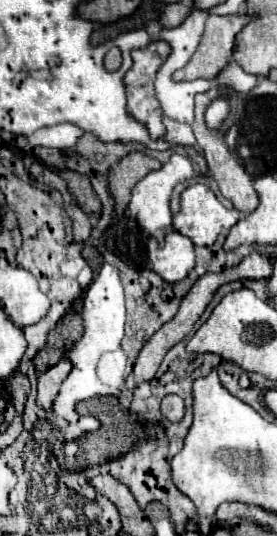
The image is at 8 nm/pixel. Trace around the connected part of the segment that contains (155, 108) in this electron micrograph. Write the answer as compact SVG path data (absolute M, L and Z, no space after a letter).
M152 41L146 49L134 49L132 51L134 65L124 77L124 85L126 85L126 93L128 93L128 111L134 119L138 119L140 123L144 123L148 127L152 139L160 139L166 135L166 127L162 123L162 107L154 93L154 77L156 77L158 69L162 67L164 59L170 55L170 51L172 51L170 45L164 41Z

